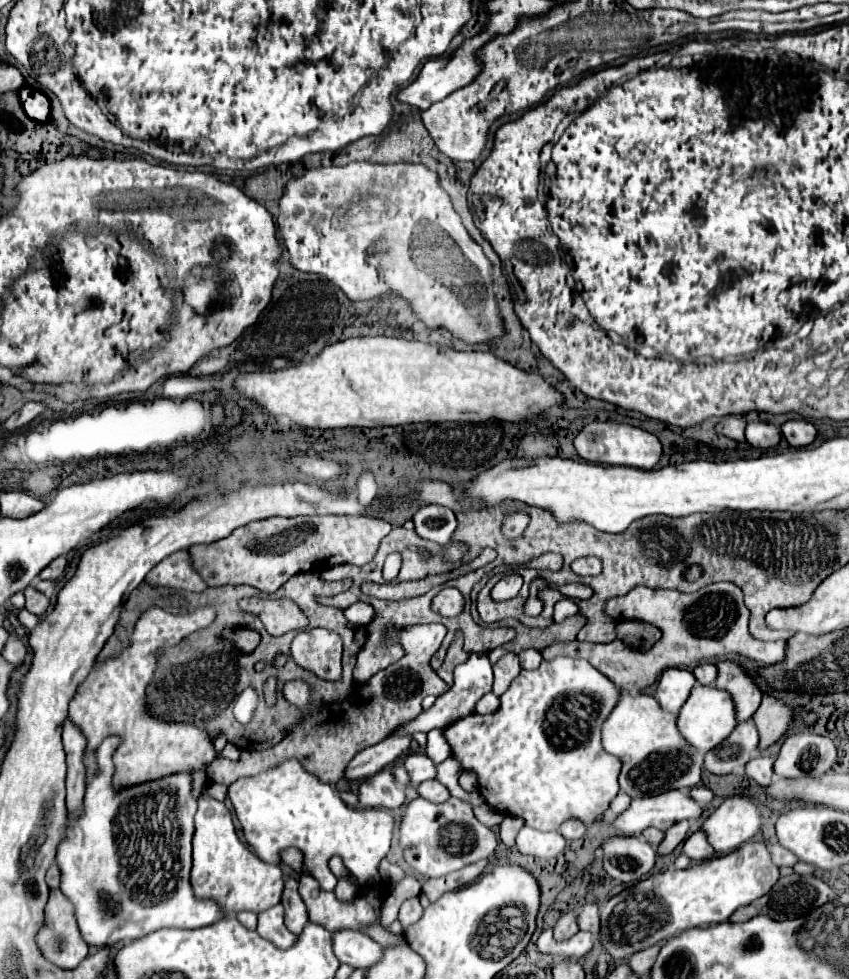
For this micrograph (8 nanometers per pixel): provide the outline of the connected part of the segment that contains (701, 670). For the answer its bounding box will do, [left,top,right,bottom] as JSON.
[694,663,716,685]

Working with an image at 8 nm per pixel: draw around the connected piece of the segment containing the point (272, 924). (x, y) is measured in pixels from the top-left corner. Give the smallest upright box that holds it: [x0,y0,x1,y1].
[264,905,298,949]

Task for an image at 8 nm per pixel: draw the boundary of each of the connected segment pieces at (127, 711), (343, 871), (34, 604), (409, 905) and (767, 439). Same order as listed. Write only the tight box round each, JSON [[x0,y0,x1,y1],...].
[[68,607,240,791],[328,857,350,879],[24,587,50,617],[398,897,422,927],[746,421,782,449]]

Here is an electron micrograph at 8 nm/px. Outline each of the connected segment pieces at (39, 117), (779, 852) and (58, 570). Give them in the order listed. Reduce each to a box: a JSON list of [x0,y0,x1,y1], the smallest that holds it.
[[18,85,50,123],[770,845,798,867],[38,557,66,581]]

